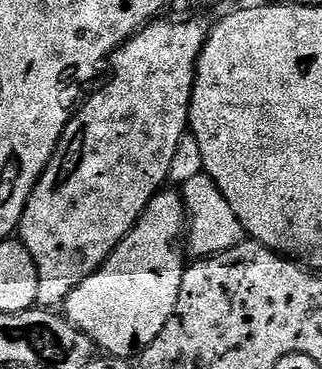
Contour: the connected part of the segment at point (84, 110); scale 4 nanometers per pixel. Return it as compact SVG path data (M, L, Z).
M155 19L151 21L137 35L129 37L123 45L119 45L114 50L112 58L114 74L111 75L110 82L99 93L91 92L81 108L75 112L73 119L67 123L64 135L56 147L44 175L40 175L40 179L24 207L24 215L20 226L20 240L36 263L39 306L58 307L66 302L68 295L72 295L72 291L76 291L76 287L80 287L80 283L84 283L84 279L88 279L88 275L95 273L108 260L110 252L130 234L134 224L142 217L142 212L146 210L148 203L158 193L162 192L164 186L169 182L170 168L172 167L172 158L176 155L176 147L180 143L182 136L188 131L194 76L198 70L198 60L202 54L206 36L210 34L211 26L209 24L205 25L202 21L166 20Z

